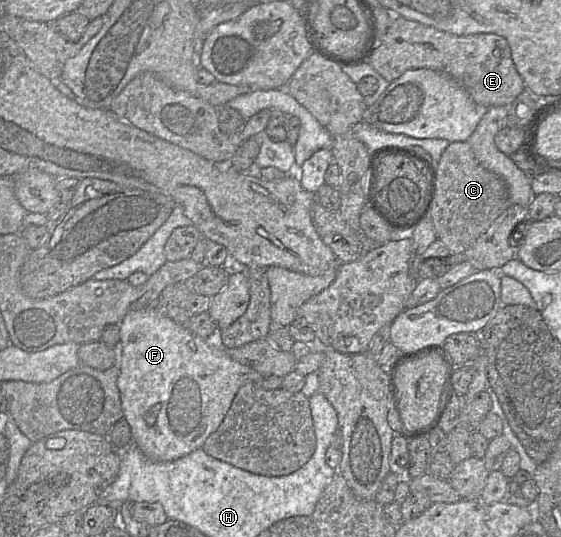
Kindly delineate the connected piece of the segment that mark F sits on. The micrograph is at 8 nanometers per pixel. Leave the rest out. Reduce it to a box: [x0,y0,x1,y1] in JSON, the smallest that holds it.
[117,308,263,462]

